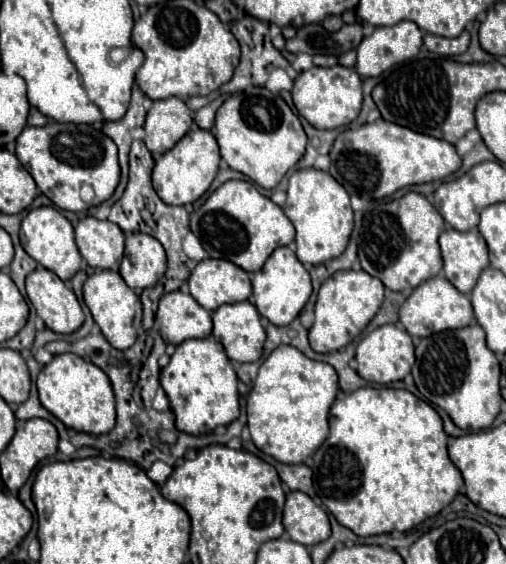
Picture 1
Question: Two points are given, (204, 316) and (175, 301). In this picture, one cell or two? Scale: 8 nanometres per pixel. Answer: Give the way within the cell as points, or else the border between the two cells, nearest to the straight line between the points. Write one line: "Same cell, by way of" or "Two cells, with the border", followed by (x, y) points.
Same cell, by way of (190, 303)

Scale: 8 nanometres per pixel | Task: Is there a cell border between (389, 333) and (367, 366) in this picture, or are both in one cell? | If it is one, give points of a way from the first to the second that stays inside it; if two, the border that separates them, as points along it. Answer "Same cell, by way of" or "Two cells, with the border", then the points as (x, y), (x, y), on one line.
Same cell, by way of (385, 354)

